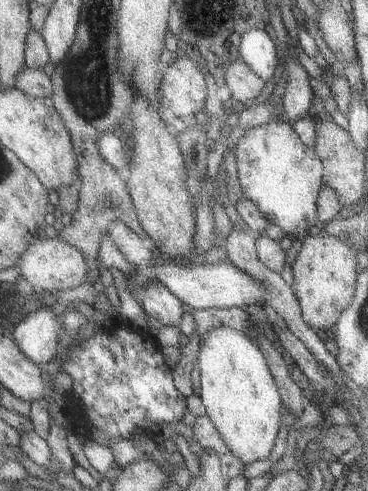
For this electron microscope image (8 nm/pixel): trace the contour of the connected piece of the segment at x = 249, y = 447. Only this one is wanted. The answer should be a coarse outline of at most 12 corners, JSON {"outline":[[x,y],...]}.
{"outline":[[215,327],[196,367],[206,415],[245,464],[284,406],[249,332]]}

